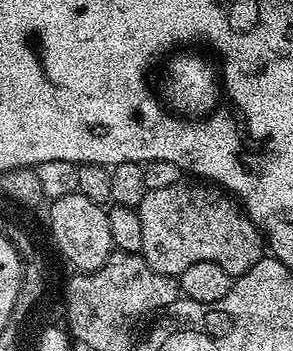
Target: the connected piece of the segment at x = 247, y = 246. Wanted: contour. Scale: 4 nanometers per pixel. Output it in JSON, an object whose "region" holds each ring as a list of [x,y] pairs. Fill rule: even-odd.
{"region":[[[181,181],[169,185],[166,189],[148,191],[138,208],[142,221],[142,249],[140,254],[144,260],[158,273],[178,277],[194,261],[214,261],[214,265],[222,265],[226,273],[233,277],[246,273],[262,258],[266,251],[266,243],[260,230],[252,224],[243,206],[229,192],[219,185],[209,185],[204,181]]]}

